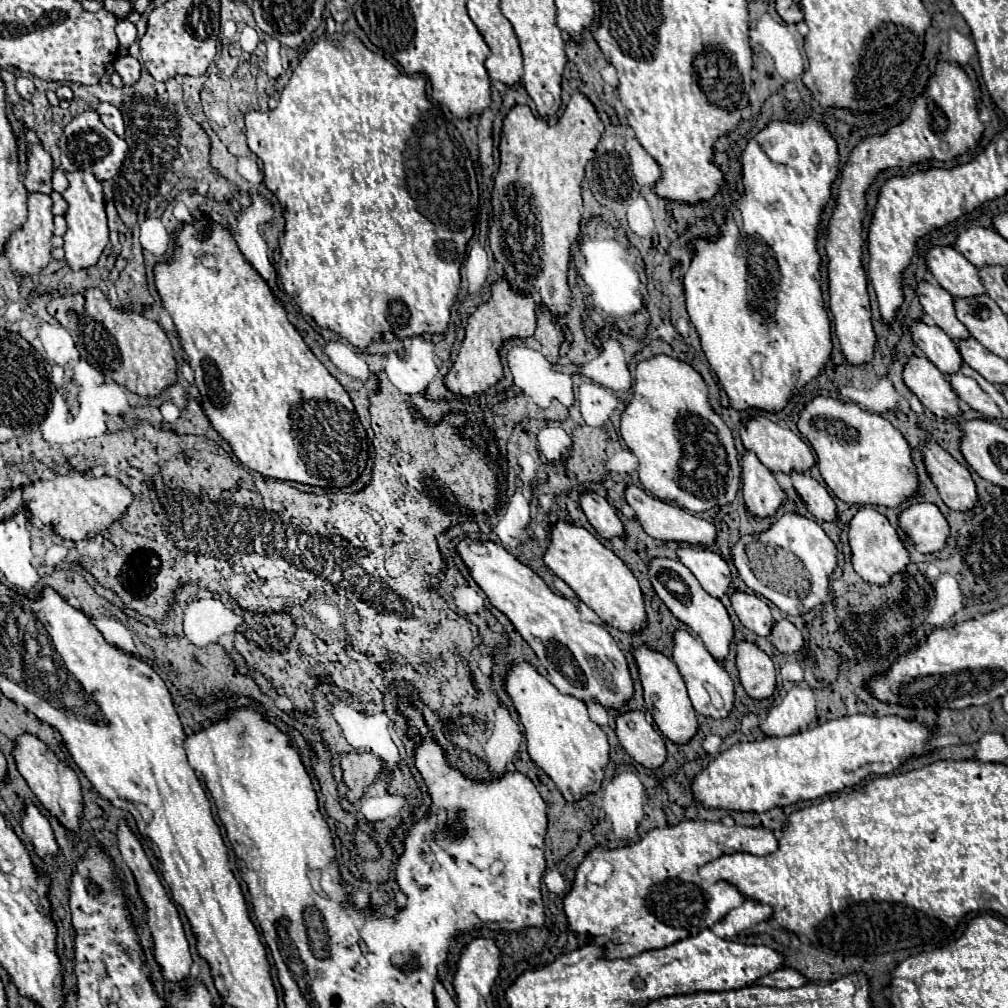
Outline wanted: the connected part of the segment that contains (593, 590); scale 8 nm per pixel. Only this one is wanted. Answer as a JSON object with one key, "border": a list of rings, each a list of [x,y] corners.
{"border":[[[558,521],[552,527],[552,541],[544,555],[544,563],[576,593],[580,601],[596,611],[596,615],[610,627],[624,633],[642,633],[646,629],[646,609],[640,585],[632,571],[606,549],[592,533],[582,527],[574,527],[566,521]]]}

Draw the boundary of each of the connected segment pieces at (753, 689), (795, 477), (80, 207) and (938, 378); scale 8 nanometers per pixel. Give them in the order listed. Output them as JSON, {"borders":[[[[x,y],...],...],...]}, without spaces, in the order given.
{"borders":[[[[740,643],[736,653],[740,683],[748,697],[768,699],[776,689],[776,671],[772,659],[754,643]]],[[[792,473],[792,483],[798,495],[802,497],[806,509],[816,519],[822,519],[822,521],[834,521],[834,517],[838,519],[834,499],[816,479],[810,477],[810,473]]],[[[84,171],[68,173],[68,183],[70,183],[68,189],[62,193],[62,197],[68,203],[68,211],[64,215],[68,223],[68,231],[64,233],[64,253],[66,253],[66,263],[72,267],[72,271],[80,271],[84,267],[96,265],[100,253],[108,245],[104,195],[102,195],[102,183],[92,173]]],[[[914,355],[908,361],[904,367],[904,383],[936,417],[950,419],[960,415],[958,395],[950,387],[948,377],[926,357]]]]}

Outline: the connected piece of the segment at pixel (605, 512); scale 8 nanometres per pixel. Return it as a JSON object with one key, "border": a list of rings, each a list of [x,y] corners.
{"border":[[[584,493],[582,499],[582,511],[586,513],[590,525],[598,531],[600,537],[612,541],[616,537],[624,537],[624,525],[618,519],[616,511],[608,505],[608,501],[598,493]]]}

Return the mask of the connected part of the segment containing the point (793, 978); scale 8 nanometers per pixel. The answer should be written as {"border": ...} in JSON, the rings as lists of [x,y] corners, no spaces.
{"border":[[[786,967],[786,969],[778,969],[762,979],[758,979],[758,985],[768,985],[768,987],[780,987],[780,989],[788,989],[788,987],[802,987],[806,985],[808,979],[798,973],[796,969],[792,967]]]}

